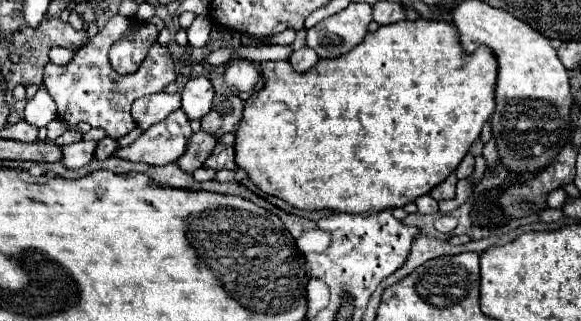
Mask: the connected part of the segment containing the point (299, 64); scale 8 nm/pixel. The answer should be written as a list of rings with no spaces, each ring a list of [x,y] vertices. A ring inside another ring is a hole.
[[[308,46],[292,52],[292,56],[290,56],[290,64],[292,64],[292,68],[294,68],[296,72],[306,72],[306,70],[310,70],[318,60],[320,60],[318,54],[316,54],[312,48],[308,48]]]

